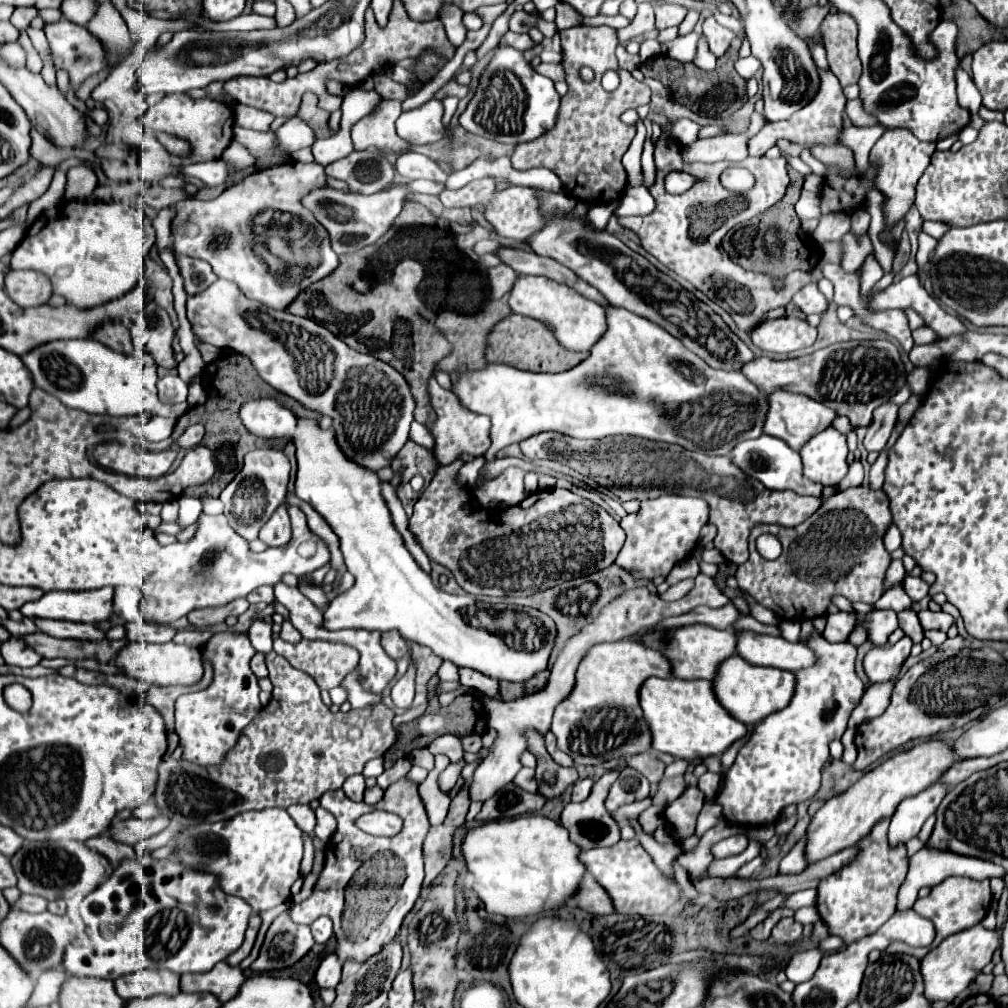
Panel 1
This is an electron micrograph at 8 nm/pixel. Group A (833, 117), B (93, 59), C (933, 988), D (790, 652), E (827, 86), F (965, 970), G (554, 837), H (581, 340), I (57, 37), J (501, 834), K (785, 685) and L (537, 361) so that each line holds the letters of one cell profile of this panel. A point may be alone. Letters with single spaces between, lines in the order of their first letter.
A E
B I
C F
D
G J
H
K
L

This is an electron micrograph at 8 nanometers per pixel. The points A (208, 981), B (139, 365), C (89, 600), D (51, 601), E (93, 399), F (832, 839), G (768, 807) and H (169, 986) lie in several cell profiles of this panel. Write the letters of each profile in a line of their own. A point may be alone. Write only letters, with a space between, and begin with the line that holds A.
A
B E
C D
F
G
H

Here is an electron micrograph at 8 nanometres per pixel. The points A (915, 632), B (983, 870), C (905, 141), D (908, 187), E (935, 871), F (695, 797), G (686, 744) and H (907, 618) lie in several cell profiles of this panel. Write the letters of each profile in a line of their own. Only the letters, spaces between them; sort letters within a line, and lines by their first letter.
A H
B E
C D
F
G

